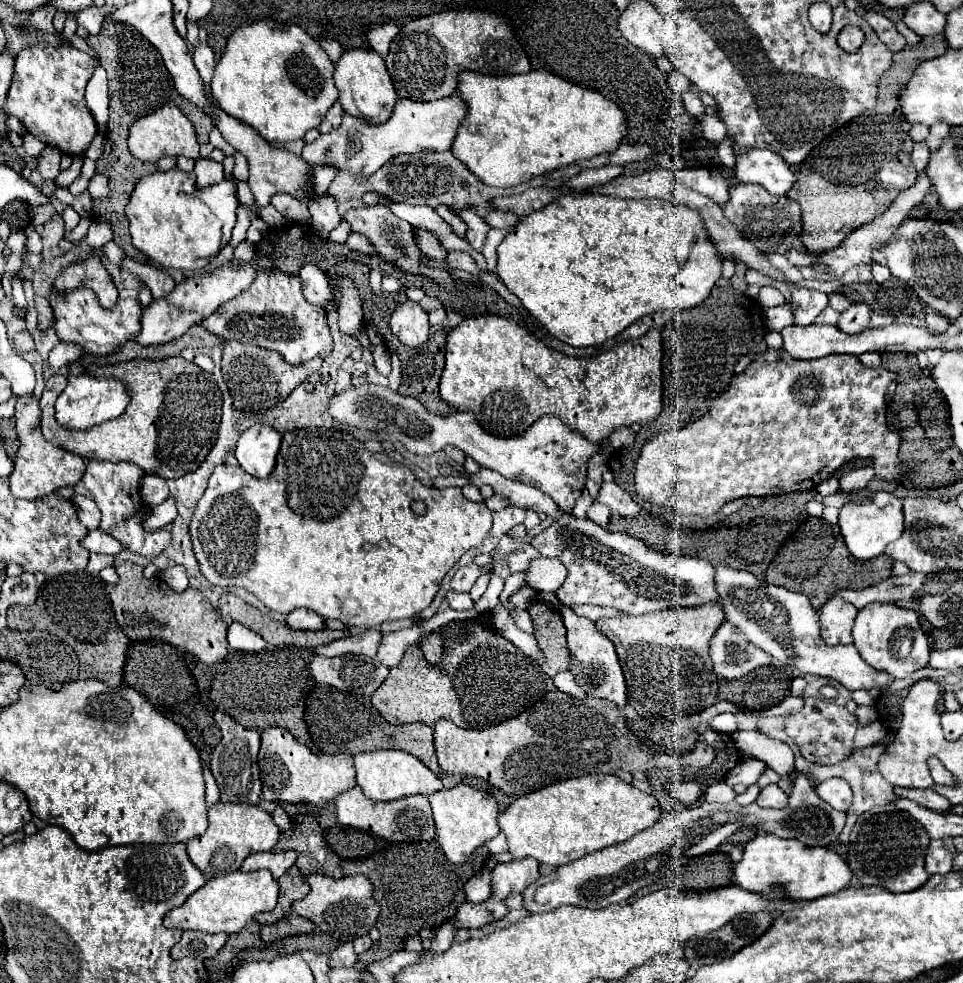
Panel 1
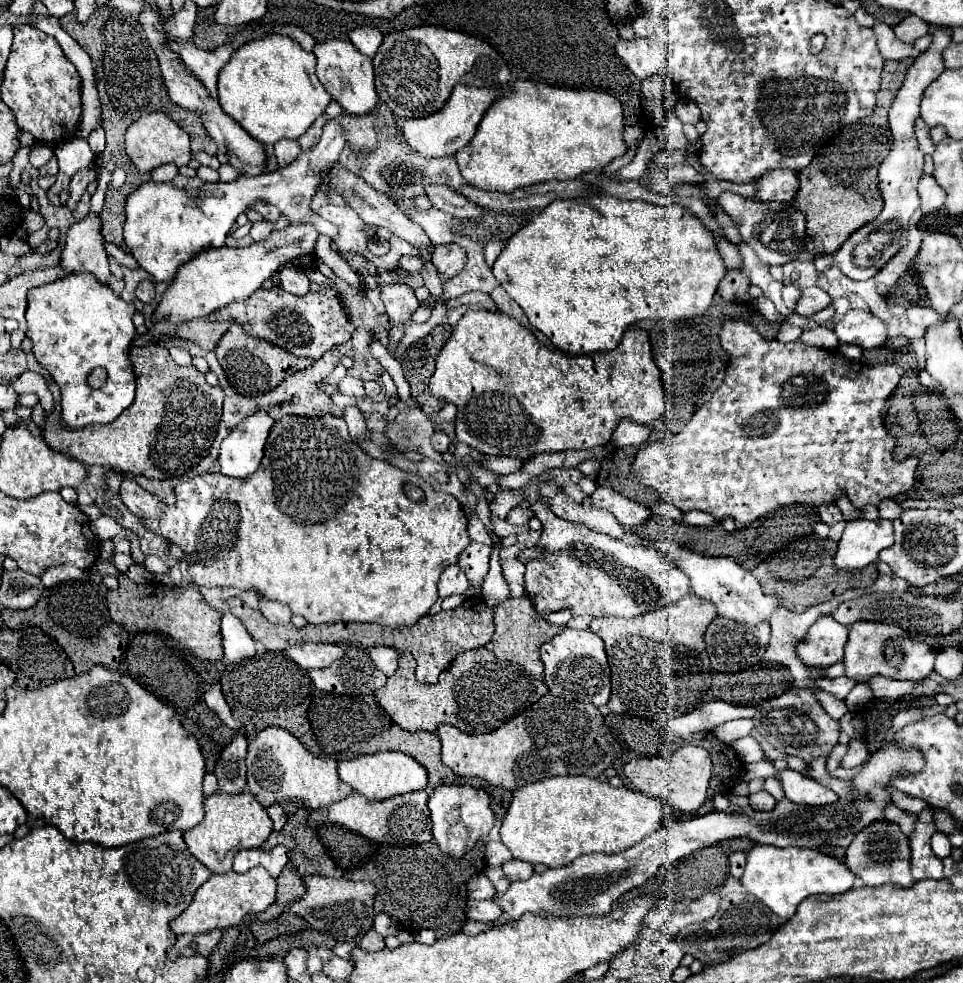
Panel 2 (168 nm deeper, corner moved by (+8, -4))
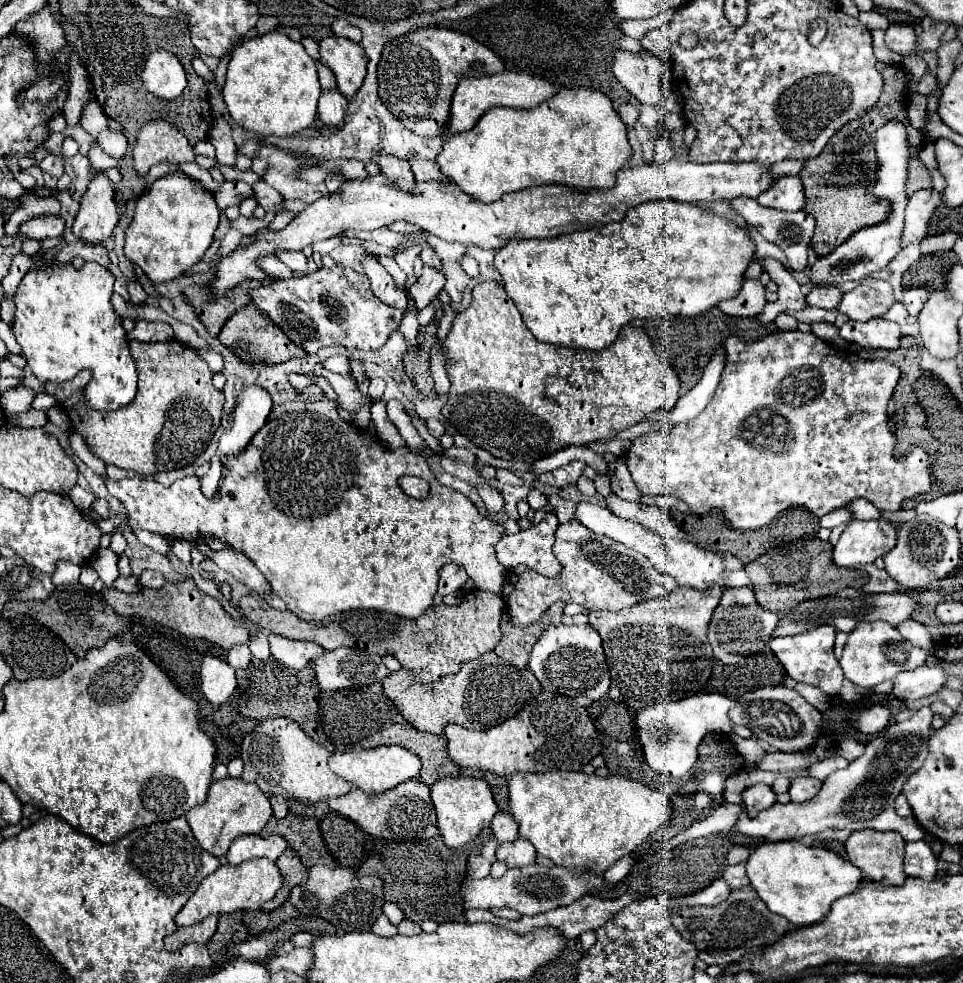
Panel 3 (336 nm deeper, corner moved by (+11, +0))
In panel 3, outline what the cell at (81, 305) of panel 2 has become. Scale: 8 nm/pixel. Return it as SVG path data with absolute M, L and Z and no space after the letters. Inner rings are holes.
M51 262L31 268L13 298L15 320L11 328L33 374L41 382L65 382L81 370L91 370L89 406L95 410L117 410L129 404L137 388L125 330L111 306L113 280L113 274L97 262L85 262L81 268Z

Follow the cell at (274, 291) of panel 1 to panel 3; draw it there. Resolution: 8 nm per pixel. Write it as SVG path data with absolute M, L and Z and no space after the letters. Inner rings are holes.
M341 264L261 286L251 290L251 300L307 354L315 354L323 346L377 350L387 342L391 332L397 330L403 316L401 310L385 306L369 290L365 274Z

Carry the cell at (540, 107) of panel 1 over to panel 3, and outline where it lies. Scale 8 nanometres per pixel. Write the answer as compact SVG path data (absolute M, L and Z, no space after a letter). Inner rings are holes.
M561 88L553 98L541 102L531 110L513 108L491 108L479 122L463 132L445 140L441 154L437 154L435 164L441 174L457 184L465 194L481 200L495 202L507 192L517 192L543 184L561 184L573 190L605 190L615 186L617 172L633 156L627 142L627 128L619 114L613 110L611 100L593 88Z

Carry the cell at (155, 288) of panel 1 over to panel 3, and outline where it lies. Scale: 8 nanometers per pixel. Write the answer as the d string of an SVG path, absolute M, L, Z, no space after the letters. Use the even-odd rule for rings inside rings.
M129 282L127 290L129 290L129 300L131 300L135 306L141 306L141 304L147 300L147 292L143 290L143 286L141 286L139 282Z

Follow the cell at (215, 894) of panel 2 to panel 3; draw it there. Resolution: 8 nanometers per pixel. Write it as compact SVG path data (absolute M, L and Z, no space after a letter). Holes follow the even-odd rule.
M253 858L239 866L223 864L215 874L211 874L199 884L197 892L187 900L183 910L177 914L175 924L193 926L193 922L201 922L209 914L231 914L235 910L259 910L263 902L275 896L281 884L283 884L283 876L277 864L269 862L267 858Z

